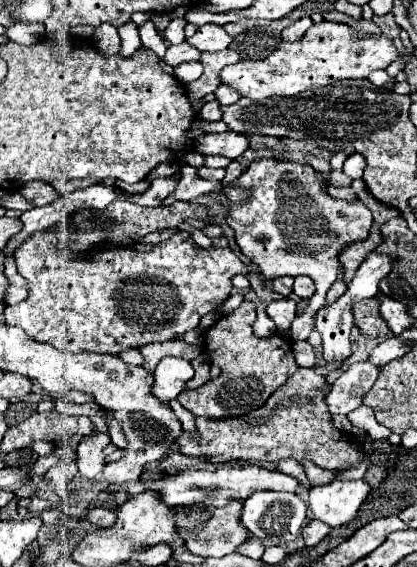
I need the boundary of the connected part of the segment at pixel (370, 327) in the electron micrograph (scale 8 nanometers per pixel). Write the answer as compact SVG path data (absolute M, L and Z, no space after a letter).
M366 298L354 306L354 324L368 334L370 338L380 338L388 334L388 326L384 318L378 314L378 300L376 298Z

